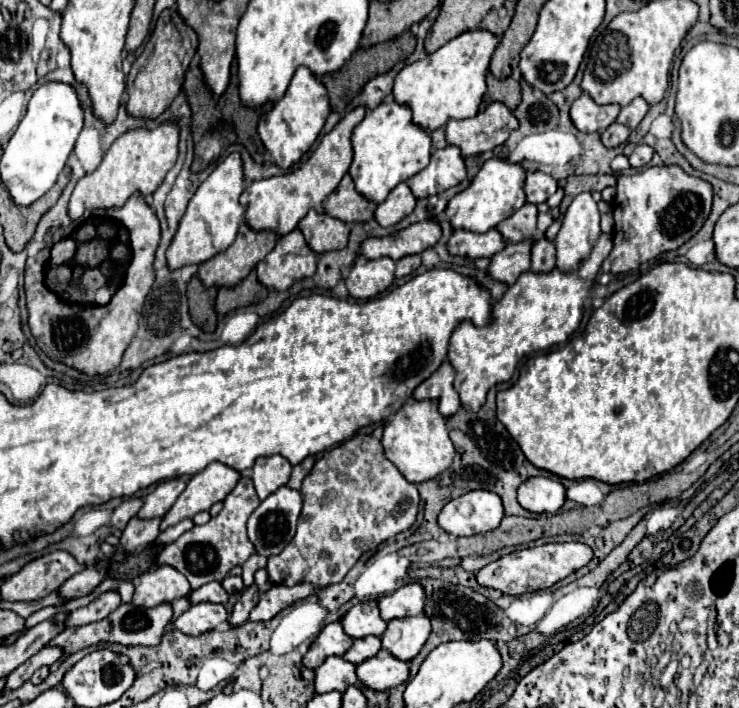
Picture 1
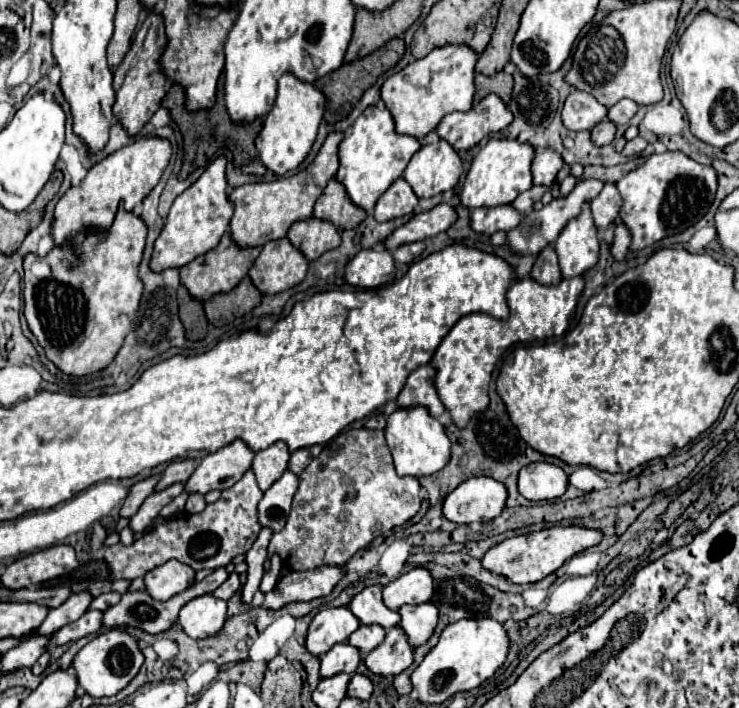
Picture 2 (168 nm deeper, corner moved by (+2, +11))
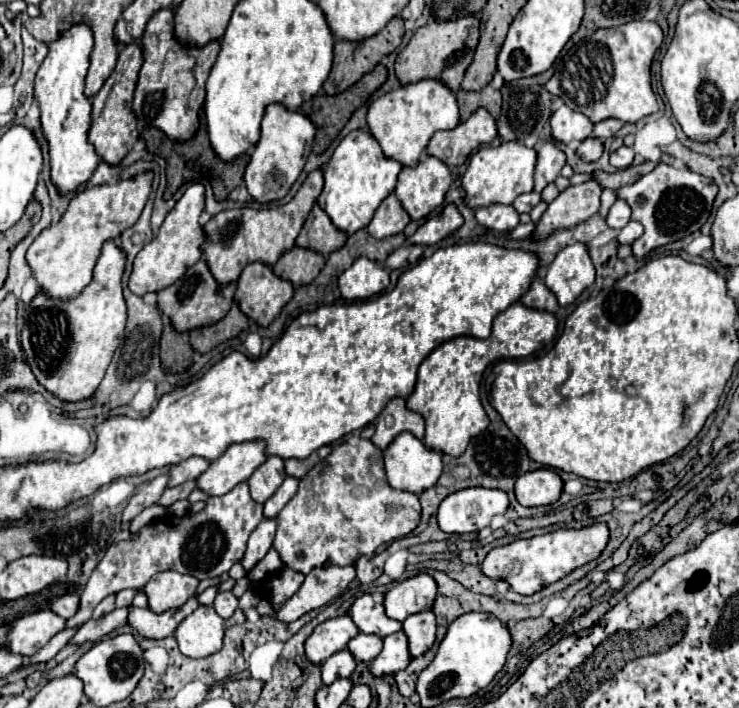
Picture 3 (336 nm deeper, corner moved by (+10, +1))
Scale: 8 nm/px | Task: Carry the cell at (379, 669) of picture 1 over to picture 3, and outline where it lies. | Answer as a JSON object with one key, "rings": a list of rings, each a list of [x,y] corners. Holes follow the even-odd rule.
{"rings":[[[398,631],[394,635],[384,637],[384,647],[382,651],[372,659],[370,663],[370,673],[374,677],[384,677],[384,675],[396,675],[398,671],[406,669],[410,663],[410,653],[408,653],[408,641],[404,631]]]}

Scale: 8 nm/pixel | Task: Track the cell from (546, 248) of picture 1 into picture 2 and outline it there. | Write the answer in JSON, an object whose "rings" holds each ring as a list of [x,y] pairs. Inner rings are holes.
{"rings":[[[546,247],[540,251],[540,255],[534,263],[534,269],[532,269],[532,279],[540,285],[556,285],[562,281],[558,257],[552,247]]]}

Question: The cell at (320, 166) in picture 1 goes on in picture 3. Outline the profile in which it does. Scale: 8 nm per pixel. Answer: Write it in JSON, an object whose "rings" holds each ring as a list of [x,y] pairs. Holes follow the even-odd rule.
{"rings":[[[314,169],[312,173],[308,173],[308,177],[302,183],[302,187],[298,189],[298,193],[282,207],[272,207],[272,209],[270,207],[262,207],[262,209],[242,207],[242,209],[220,211],[218,215],[214,215],[204,225],[206,241],[202,243],[206,261],[208,261],[208,267],[214,275],[214,279],[220,285],[236,281],[238,275],[242,273],[242,269],[252,261],[262,261],[266,265],[274,265],[286,249],[294,247],[296,237],[298,237],[314,201],[322,193],[322,187],[324,187],[322,169]]]}

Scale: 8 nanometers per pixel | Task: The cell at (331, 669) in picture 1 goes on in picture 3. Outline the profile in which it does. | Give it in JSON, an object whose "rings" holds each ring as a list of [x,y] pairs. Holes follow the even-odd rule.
{"rings":[[[342,649],[334,653],[330,659],[326,659],[320,667],[322,667],[322,683],[330,685],[334,679],[350,677],[352,671],[356,669],[356,659],[348,649]]]}

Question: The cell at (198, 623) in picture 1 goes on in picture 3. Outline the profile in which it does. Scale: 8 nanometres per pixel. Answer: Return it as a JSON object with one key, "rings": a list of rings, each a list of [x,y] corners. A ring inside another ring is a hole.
{"rings":[[[200,605],[178,625],[174,637],[186,657],[208,657],[222,649],[224,619],[214,611],[214,607]]]}

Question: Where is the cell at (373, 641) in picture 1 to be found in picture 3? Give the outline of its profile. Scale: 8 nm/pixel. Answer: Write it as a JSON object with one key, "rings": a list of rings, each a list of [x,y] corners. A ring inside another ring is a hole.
{"rings":[[[358,633],[350,643],[348,643],[348,651],[358,659],[358,661],[372,661],[382,649],[382,639],[378,635],[366,635],[366,633]]]}

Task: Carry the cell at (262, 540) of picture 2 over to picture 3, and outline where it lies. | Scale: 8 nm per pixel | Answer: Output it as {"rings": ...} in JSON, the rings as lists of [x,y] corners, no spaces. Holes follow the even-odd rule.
{"rings":[[[262,519],[260,525],[252,531],[248,539],[248,549],[240,561],[246,573],[250,573],[256,567],[256,563],[268,553],[274,541],[274,533],[276,533],[276,519]]]}

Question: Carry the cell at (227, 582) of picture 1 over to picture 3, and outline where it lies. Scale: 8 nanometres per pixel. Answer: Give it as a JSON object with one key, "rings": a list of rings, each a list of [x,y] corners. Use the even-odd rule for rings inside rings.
{"rings":[[[190,597],[182,607],[176,611],[164,611],[164,613],[152,613],[150,609],[140,609],[130,605],[128,607],[128,625],[134,627],[142,637],[146,639],[164,639],[174,633],[174,629],[198,607],[198,599]]]}

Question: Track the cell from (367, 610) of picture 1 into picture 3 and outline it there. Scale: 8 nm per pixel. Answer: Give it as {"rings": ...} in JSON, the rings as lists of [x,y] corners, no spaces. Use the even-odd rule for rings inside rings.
{"rings":[[[372,595],[358,597],[350,607],[350,617],[362,633],[372,633],[378,637],[392,635],[402,629],[400,621],[388,619],[380,601],[374,601]]]}

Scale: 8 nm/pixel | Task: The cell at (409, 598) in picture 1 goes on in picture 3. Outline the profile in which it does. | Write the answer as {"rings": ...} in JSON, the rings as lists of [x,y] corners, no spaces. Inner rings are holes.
{"rings":[[[428,573],[400,581],[384,595],[384,609],[390,619],[404,621],[408,615],[432,609],[436,597],[436,581]]]}

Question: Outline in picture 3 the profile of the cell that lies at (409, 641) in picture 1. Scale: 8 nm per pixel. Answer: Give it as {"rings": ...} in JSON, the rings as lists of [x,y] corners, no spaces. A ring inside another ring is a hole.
{"rings":[[[422,611],[410,615],[402,623],[402,631],[408,637],[408,649],[412,657],[420,657],[426,653],[436,639],[436,619],[432,611]]]}

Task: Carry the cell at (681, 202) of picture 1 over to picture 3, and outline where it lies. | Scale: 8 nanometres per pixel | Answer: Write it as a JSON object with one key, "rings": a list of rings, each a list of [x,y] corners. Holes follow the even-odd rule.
{"rings":[[[660,163],[638,181],[616,189],[616,197],[624,199],[632,209],[632,219],[642,223],[644,235],[632,243],[632,255],[642,259],[648,251],[696,233],[712,211],[718,187],[712,179],[698,175],[686,167]]]}

